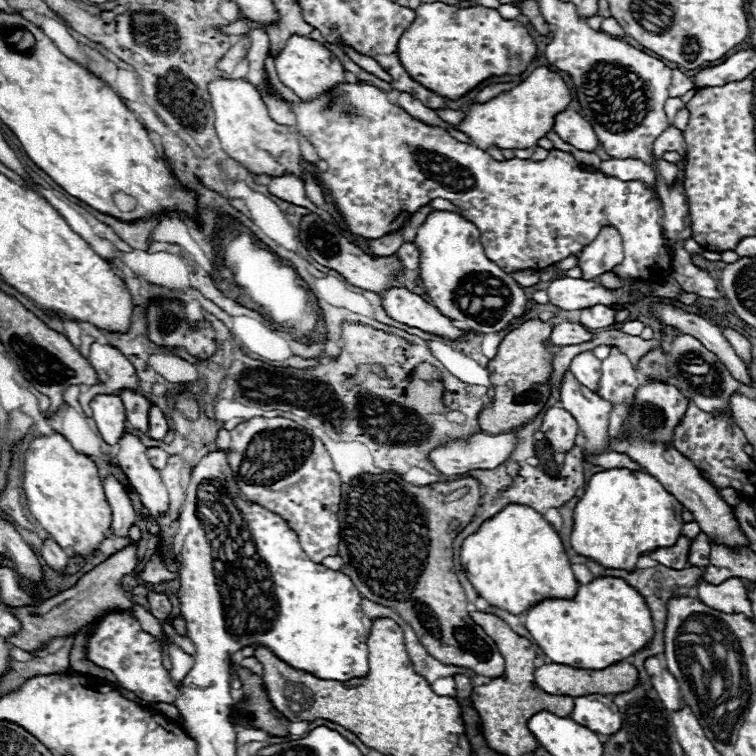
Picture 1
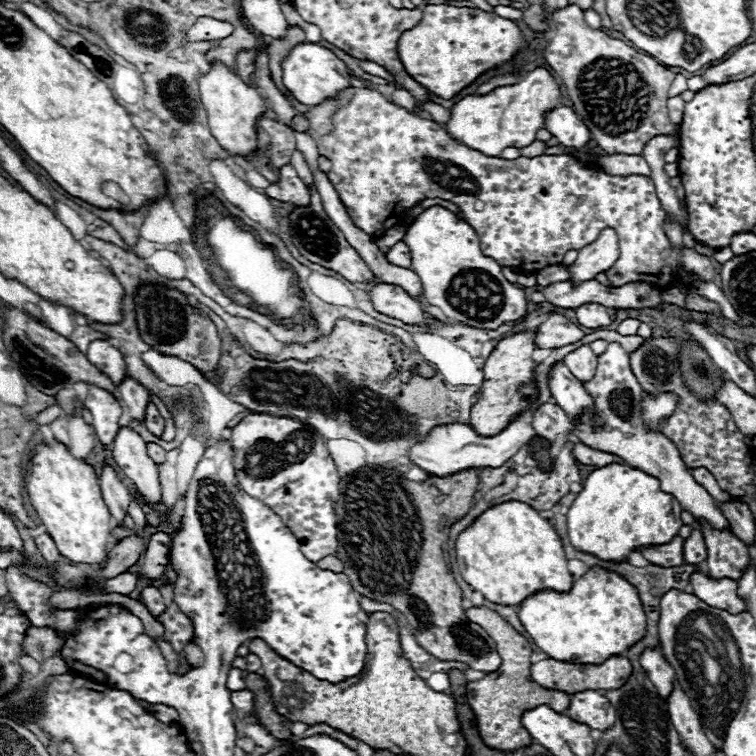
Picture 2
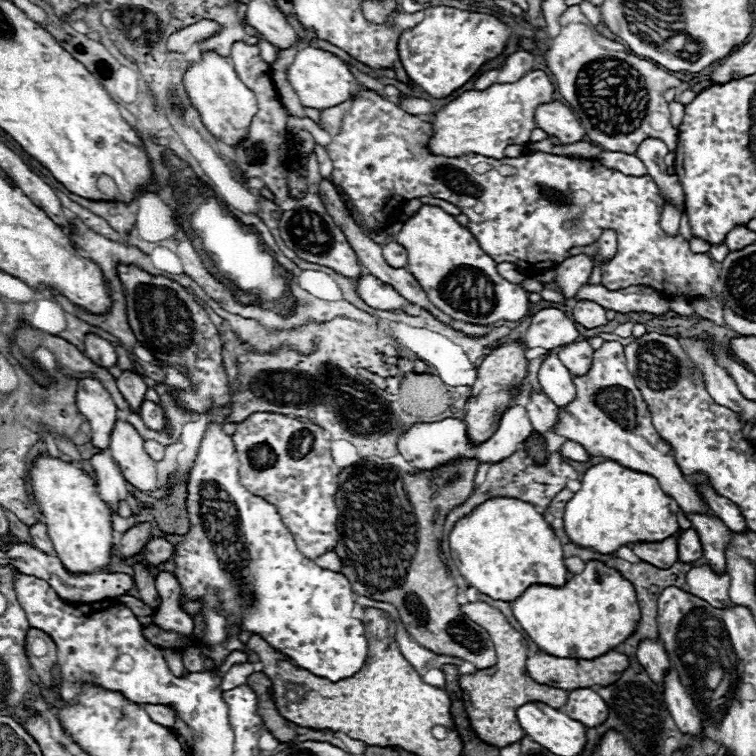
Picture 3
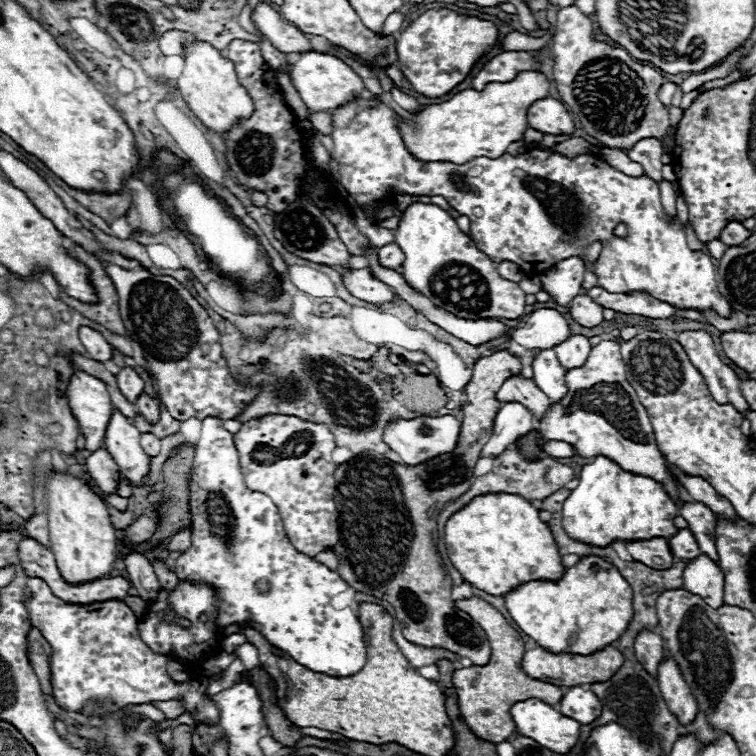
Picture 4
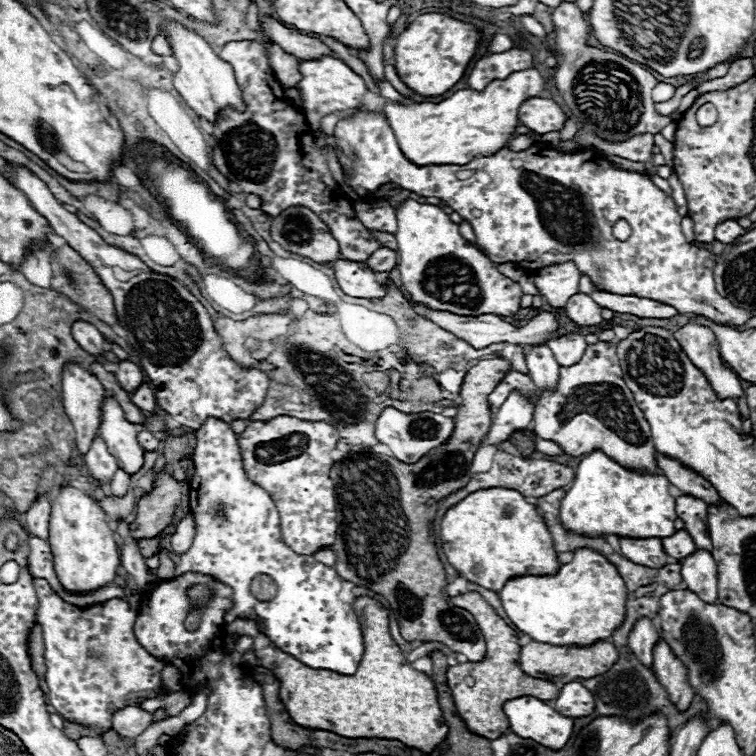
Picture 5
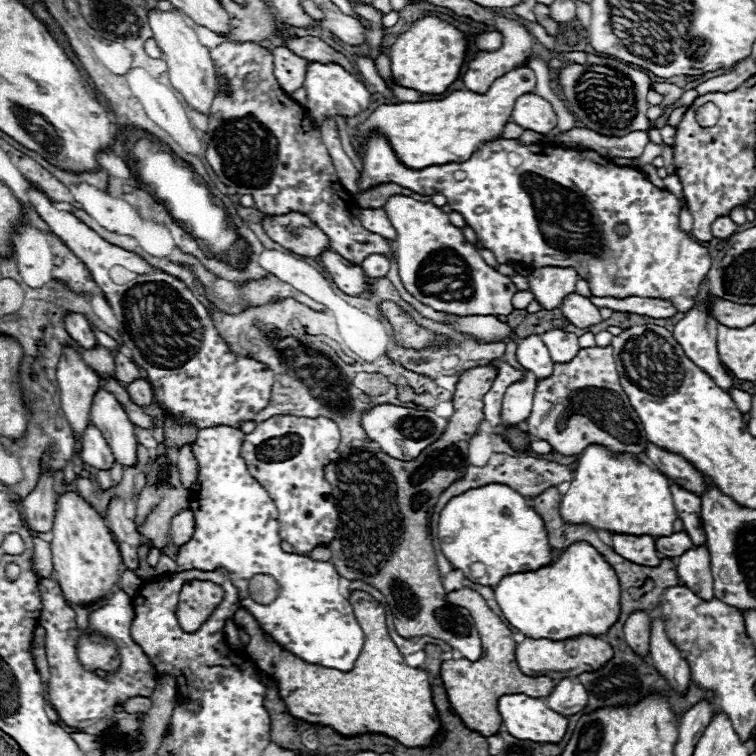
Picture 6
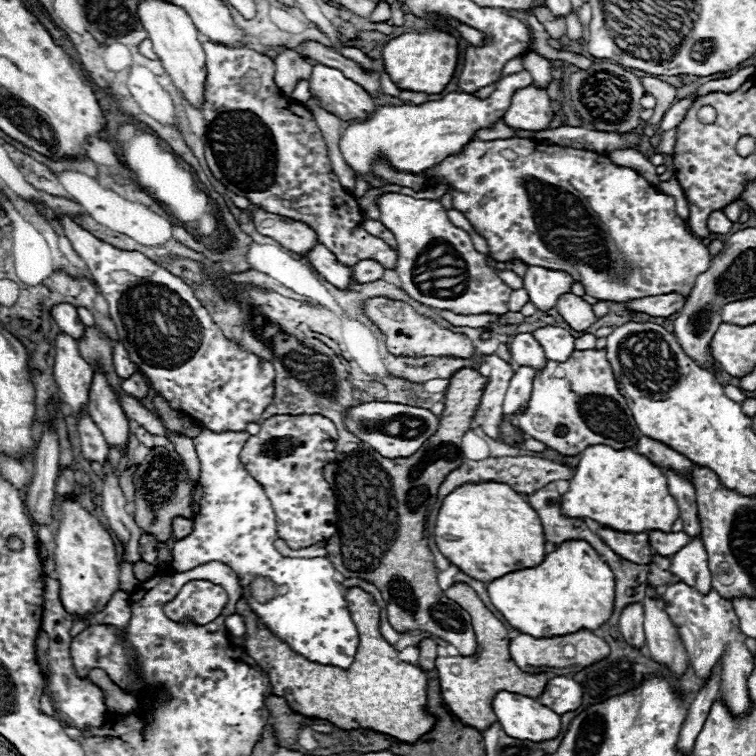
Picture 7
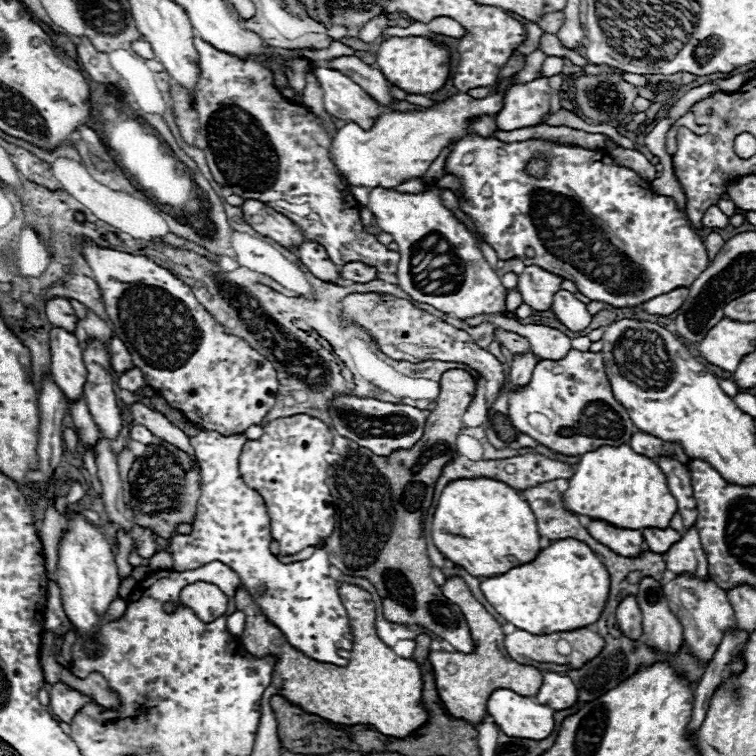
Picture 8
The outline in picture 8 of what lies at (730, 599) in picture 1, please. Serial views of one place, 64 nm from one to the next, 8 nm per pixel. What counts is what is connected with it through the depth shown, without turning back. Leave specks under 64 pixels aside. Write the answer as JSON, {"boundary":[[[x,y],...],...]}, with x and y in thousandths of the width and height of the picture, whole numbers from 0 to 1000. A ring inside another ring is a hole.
{"boundary":[[[913,696],[902,706],[902,712],[886,722],[886,728],[878,733],[878,741],[881,741],[881,751],[889,754],[892,759],[923,757],[926,765],[937,762],[937,743],[934,743],[931,728],[926,722],[921,696]]]}

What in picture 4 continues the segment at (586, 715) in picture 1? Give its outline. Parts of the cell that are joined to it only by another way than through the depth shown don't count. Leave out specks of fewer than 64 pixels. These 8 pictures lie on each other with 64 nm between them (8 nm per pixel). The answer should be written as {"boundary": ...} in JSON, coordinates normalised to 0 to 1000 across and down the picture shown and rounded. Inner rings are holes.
{"boundary":[[[754,907],[749,910],[738,939],[741,944],[751,944],[751,950],[762,950],[767,958],[780,958],[786,950],[794,947],[796,934],[780,910]]]}

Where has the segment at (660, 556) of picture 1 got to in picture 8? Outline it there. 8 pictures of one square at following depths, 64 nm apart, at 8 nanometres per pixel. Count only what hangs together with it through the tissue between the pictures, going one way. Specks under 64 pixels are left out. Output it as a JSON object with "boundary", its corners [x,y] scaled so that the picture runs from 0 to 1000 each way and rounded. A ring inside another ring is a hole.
{"boundary":[[[783,688],[775,696],[778,706],[791,714],[794,720],[804,722],[807,728],[815,728],[815,733],[825,733],[825,735],[836,735],[836,733],[847,733],[849,725],[847,720],[849,714],[849,704],[847,701],[831,701],[831,698],[815,698],[799,688]]]}

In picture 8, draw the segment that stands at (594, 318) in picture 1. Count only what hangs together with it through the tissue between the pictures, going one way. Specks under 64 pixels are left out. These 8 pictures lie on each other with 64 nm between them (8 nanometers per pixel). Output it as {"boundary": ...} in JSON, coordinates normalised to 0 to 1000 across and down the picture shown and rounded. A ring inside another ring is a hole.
{"boundary":[[[741,384],[733,389],[733,397],[730,397],[730,413],[735,415],[735,421],[751,434],[751,437],[772,437],[783,418],[778,415],[775,410],[775,402],[767,399],[765,394],[759,394],[757,386],[749,386],[749,384]]]}

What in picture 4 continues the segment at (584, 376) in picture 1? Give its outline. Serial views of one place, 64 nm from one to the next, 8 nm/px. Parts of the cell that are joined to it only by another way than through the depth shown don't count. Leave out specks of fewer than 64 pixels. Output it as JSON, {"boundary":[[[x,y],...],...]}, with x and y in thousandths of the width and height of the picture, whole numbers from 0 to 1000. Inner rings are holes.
{"boundary":[[[759,442],[759,444],[749,447],[746,452],[730,458],[730,463],[733,463],[735,471],[738,471],[738,479],[741,479],[749,489],[762,487],[762,484],[770,484],[770,481],[775,479],[778,468],[780,468],[780,460],[783,460],[783,458],[780,458],[778,447],[775,447],[775,444],[765,444],[765,442]]]}

